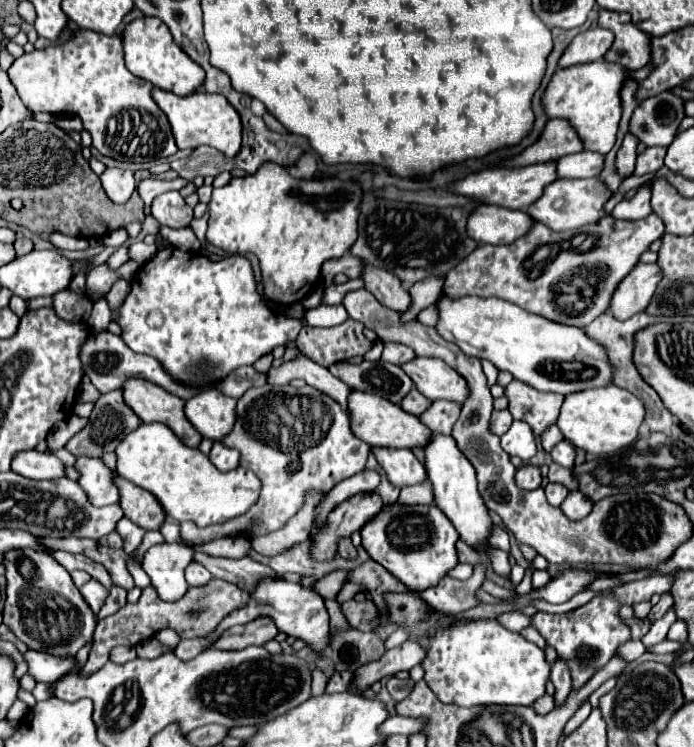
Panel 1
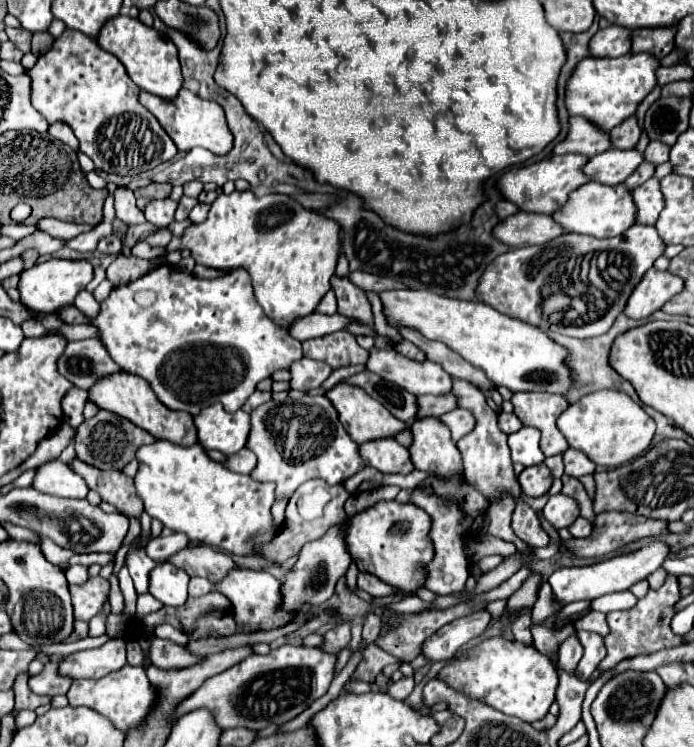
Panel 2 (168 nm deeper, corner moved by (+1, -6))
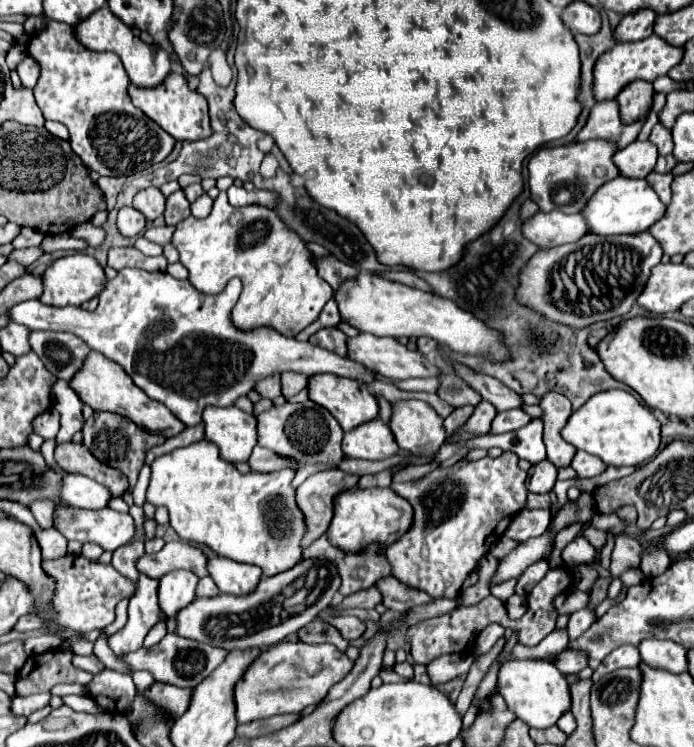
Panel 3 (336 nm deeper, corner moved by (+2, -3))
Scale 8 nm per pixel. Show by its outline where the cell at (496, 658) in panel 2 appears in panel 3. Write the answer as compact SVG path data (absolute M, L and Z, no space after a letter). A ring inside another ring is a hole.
M507 660L501 664L497 672L497 684L495 692L503 696L507 708L521 718L527 726L533 728L549 728L553 726L559 716L569 710L571 696L569 696L569 684L565 676L555 668L549 660Z

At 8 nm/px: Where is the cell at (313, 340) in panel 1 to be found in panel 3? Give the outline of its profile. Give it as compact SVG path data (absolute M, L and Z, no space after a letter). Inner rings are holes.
M339 326L321 328L319 332L315 332L309 338L309 342L313 346L321 346L329 352L335 352L337 356L343 356L343 358L347 358L347 340L349 340L349 336L343 330L339 330Z

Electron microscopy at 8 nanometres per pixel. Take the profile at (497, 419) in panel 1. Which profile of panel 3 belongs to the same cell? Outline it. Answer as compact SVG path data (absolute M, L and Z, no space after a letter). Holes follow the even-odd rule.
M521 408L515 410L505 410L499 412L491 424L491 432L493 434L503 434L503 432L513 432L517 428L523 428L527 422L531 420L529 414L525 414Z

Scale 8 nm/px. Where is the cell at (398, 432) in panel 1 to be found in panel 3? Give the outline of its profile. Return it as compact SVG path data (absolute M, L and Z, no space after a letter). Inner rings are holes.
M317 374L317 376L311 376L309 378L309 398L327 408L335 418L337 422L341 424L341 428L345 432L357 428L357 424L365 424L365 422L371 422L379 416L379 404L377 404L377 398L369 392L367 384L361 384L361 380L349 380L349 378L341 378L341 376L333 376L333 374Z

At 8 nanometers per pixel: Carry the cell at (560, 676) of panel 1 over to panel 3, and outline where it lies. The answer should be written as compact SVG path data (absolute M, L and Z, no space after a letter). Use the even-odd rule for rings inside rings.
M577 610L577 612L573 612L569 616L569 622L567 622L569 640L577 640L577 636L581 636L593 622L595 622L595 614L591 610Z

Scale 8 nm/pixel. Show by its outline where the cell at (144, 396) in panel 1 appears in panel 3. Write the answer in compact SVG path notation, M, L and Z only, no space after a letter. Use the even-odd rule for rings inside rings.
M91 352L81 368L81 372L77 372L71 380L71 386L75 388L75 392L79 394L79 398L89 404L93 410L105 410L105 412L115 412L121 414L129 420L133 420L137 426L149 430L149 432L157 432L165 438L175 436L179 432L183 432L187 426L181 424L181 420L177 420L163 404L151 400L149 396L145 396L145 392L141 392L133 380L123 372L121 366L117 366L113 360L101 356L99 352Z

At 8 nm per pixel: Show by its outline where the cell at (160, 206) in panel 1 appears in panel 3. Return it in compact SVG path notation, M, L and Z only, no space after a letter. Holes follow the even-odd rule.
M145 188L145 190L139 190L137 196L133 198L133 206L143 212L143 216L147 220L155 220L159 216L163 216L165 212L165 196L161 194L159 188Z

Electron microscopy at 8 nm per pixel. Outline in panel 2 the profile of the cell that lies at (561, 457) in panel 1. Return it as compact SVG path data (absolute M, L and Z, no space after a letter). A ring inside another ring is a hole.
M568 449L564 457L564 467L566 467L566 475L570 477L582 477L582 475L592 475L598 467L578 449Z

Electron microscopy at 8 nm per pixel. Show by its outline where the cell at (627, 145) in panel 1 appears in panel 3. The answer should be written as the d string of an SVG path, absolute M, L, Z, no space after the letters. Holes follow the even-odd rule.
M631 82L625 92L621 92L617 96L617 104L619 104L619 112L621 112L621 122L623 124L633 124L637 120L641 120L649 108L651 108L651 98L653 98L653 84L647 82Z

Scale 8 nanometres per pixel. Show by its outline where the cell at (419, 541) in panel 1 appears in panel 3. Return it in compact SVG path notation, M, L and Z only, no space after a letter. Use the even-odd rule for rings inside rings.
M371 488L371 490L349 490L335 498L335 516L327 530L327 540L343 552L363 552L367 546L377 544L385 550L397 536L409 532L413 526L413 508L391 488Z

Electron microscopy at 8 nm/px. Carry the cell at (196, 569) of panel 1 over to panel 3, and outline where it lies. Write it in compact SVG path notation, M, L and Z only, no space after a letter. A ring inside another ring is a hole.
M207 576L207 578L201 578L199 584L197 584L197 598L203 598L203 596L217 596L219 594L219 588L215 586L215 582Z

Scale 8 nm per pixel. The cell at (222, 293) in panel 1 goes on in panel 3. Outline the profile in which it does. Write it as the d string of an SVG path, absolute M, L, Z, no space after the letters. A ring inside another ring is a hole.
M123 268L117 272L113 280L105 284L99 296L99 306L93 312L87 312L79 306L53 308L41 304L39 300L25 300L15 304L9 310L11 322L23 324L29 330L53 330L53 332L71 332L85 340L93 350L101 352L109 360L117 362L133 382L153 400L165 404L181 422L187 426L195 426L201 422L201 412L205 406L233 406L235 400L247 394L259 380L281 374L285 370L293 370L299 374L323 374L333 372L347 378L357 378L363 382L373 380L373 372L363 368L361 364L341 358L329 350L319 346L311 346L309 342L299 342L295 338L287 338L271 328L253 328L249 332L239 330L231 322L231 310L241 294L241 280L233 278L223 292L217 296L205 296L197 292L189 280L175 280L167 272L145 272L139 268Z

